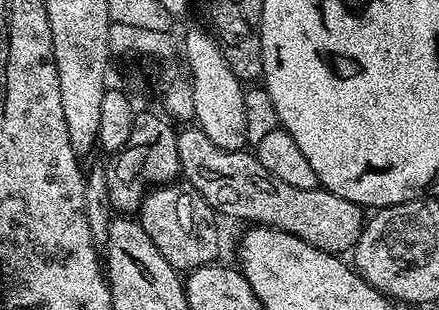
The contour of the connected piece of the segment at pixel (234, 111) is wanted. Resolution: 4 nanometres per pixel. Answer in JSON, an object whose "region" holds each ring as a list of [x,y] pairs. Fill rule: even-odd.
{"region":[[[191,31],[183,39],[183,55],[191,70],[189,82],[193,95],[194,122],[213,141],[215,147],[226,151],[241,151],[248,146],[245,133],[244,84],[229,69],[223,56],[223,47],[207,35]]]}

